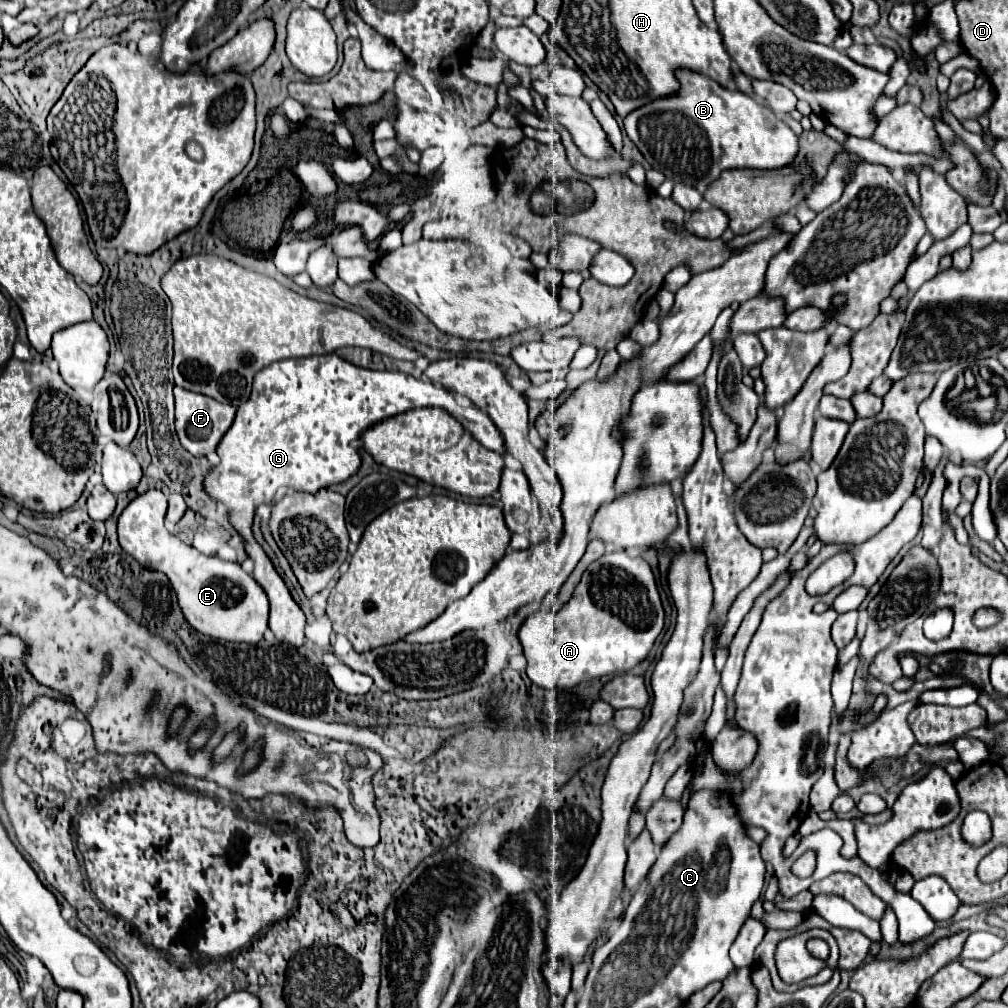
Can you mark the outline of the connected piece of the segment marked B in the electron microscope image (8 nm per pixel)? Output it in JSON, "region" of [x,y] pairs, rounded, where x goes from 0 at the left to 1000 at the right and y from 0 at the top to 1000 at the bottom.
{"region":[[[672,69],[672,77],[676,81],[674,93],[660,99],[644,101],[642,105],[632,107],[630,111],[618,117],[622,135],[650,169],[656,169],[662,177],[688,185],[697,192],[699,187],[715,173],[715,169],[723,167],[769,169],[783,165],[787,161],[793,149],[791,135],[763,107],[751,103],[747,97],[735,93],[733,89],[719,89],[705,77],[686,69]]]}

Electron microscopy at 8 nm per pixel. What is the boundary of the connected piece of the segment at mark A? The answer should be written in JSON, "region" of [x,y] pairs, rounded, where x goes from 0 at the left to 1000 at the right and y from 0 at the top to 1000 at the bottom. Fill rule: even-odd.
{"region":[[[606,548],[598,550],[578,567],[578,573],[572,579],[566,595],[555,607],[547,607],[545,603],[529,607],[517,619],[513,631],[519,641],[519,649],[523,653],[523,671],[527,673],[527,677],[539,684],[554,683],[563,687],[578,675],[610,667],[622,667],[628,661],[632,661],[644,649],[656,623],[658,623],[658,601],[644,560],[638,554],[624,552],[622,548]]]}

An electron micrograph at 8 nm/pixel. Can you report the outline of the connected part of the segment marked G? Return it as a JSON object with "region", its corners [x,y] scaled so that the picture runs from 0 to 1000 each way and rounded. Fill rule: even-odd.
{"region":[[[322,351],[277,357],[253,373],[247,397],[235,405],[227,431],[215,442],[219,460],[205,470],[203,486],[209,494],[225,502],[227,516],[245,538],[245,550],[253,558],[251,571],[267,591],[267,623],[277,637],[301,641],[303,609],[289,593],[265,550],[251,536],[249,516],[253,502],[267,500],[279,482],[314,488],[316,484],[344,476],[358,460],[354,444],[346,440],[372,419],[418,403],[443,407],[475,440],[495,450],[501,448],[495,427],[479,407],[469,403],[459,405],[453,401],[449,389],[402,369],[362,367],[338,357],[334,351]]]}

